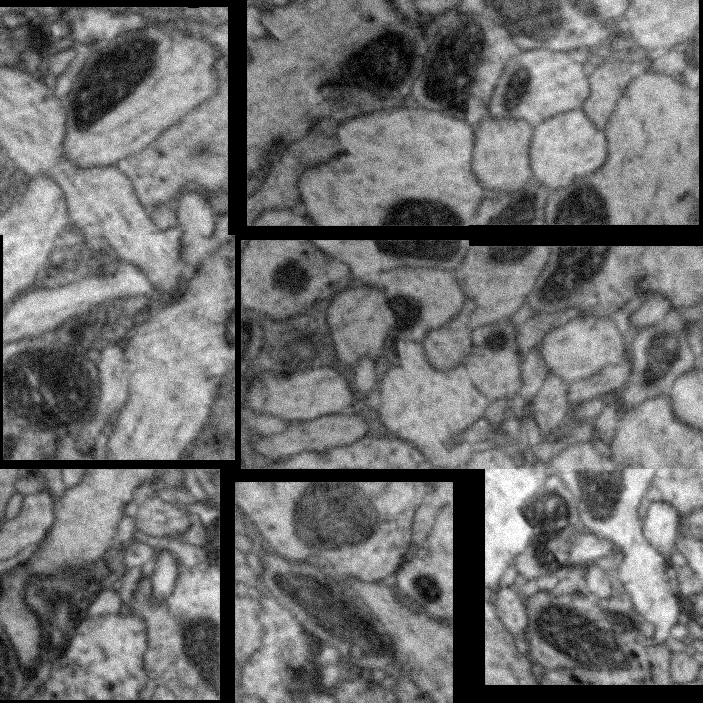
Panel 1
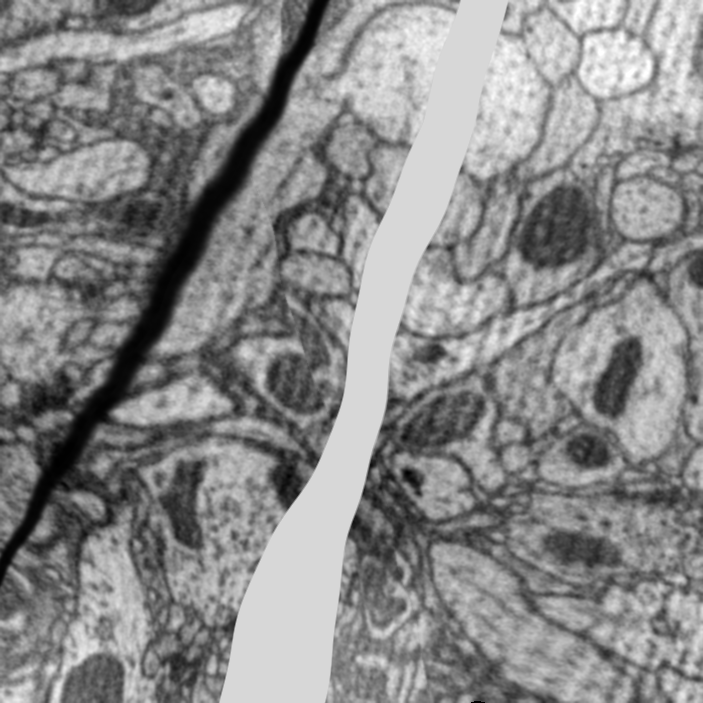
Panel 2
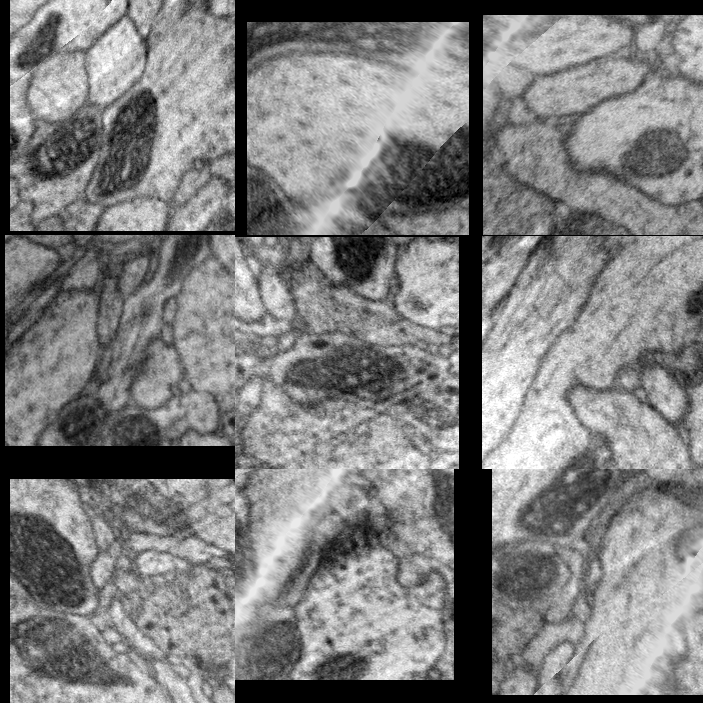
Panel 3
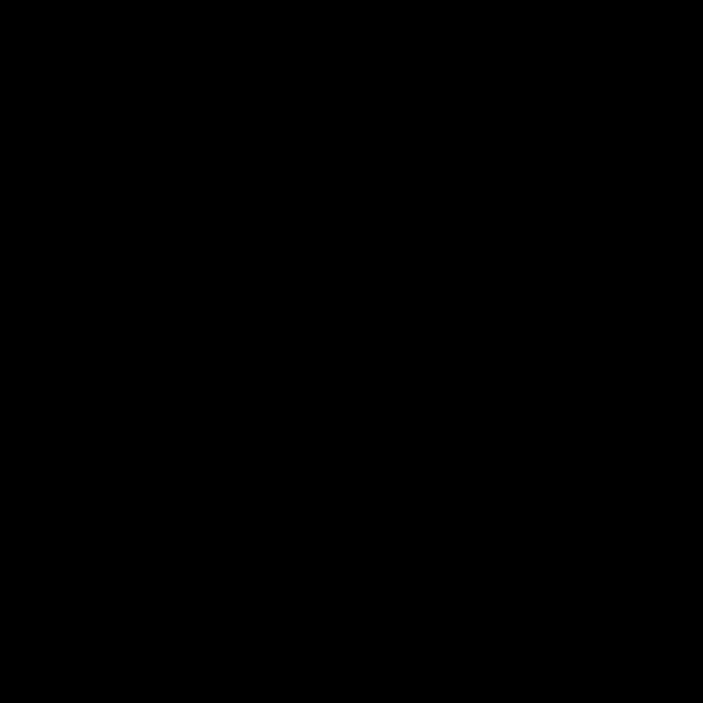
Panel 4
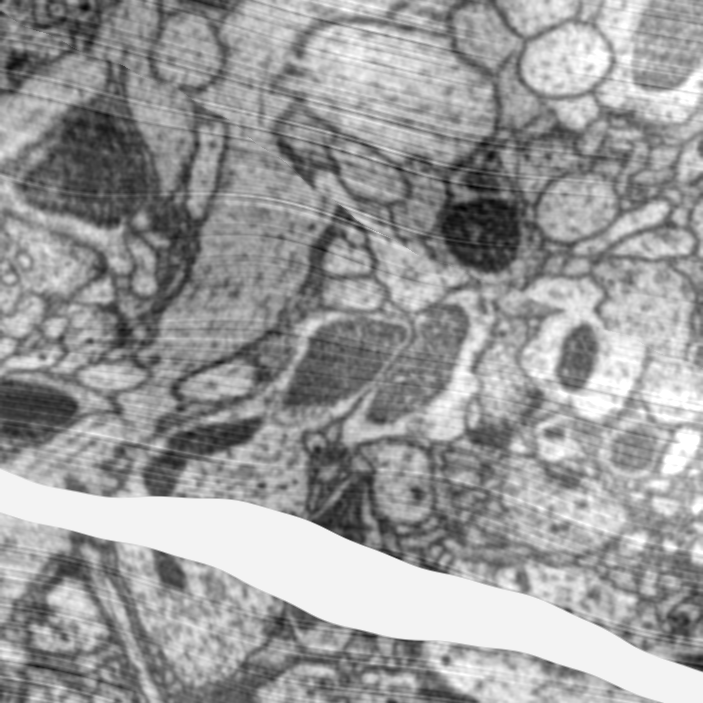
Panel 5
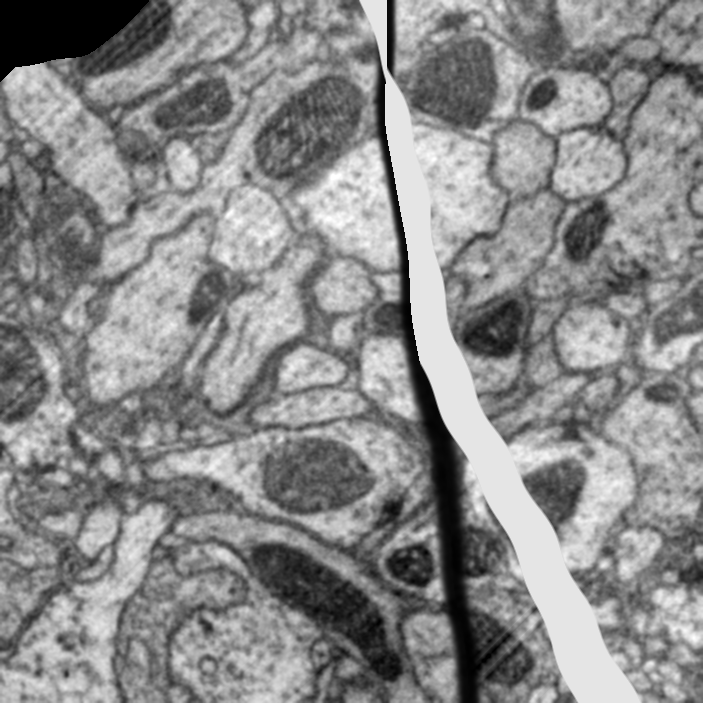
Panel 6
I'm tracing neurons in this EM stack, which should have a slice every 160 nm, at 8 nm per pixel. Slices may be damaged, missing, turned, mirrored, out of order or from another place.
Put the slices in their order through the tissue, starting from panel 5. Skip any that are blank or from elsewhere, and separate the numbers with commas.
5, 2, 6, 1, 3

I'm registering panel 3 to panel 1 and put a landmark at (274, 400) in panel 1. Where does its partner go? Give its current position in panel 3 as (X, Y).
(564, 45)

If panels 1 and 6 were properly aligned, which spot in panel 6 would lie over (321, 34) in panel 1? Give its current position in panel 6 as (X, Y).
(322, 58)

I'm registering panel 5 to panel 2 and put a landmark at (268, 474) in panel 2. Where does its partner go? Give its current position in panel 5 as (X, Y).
(266, 463)

